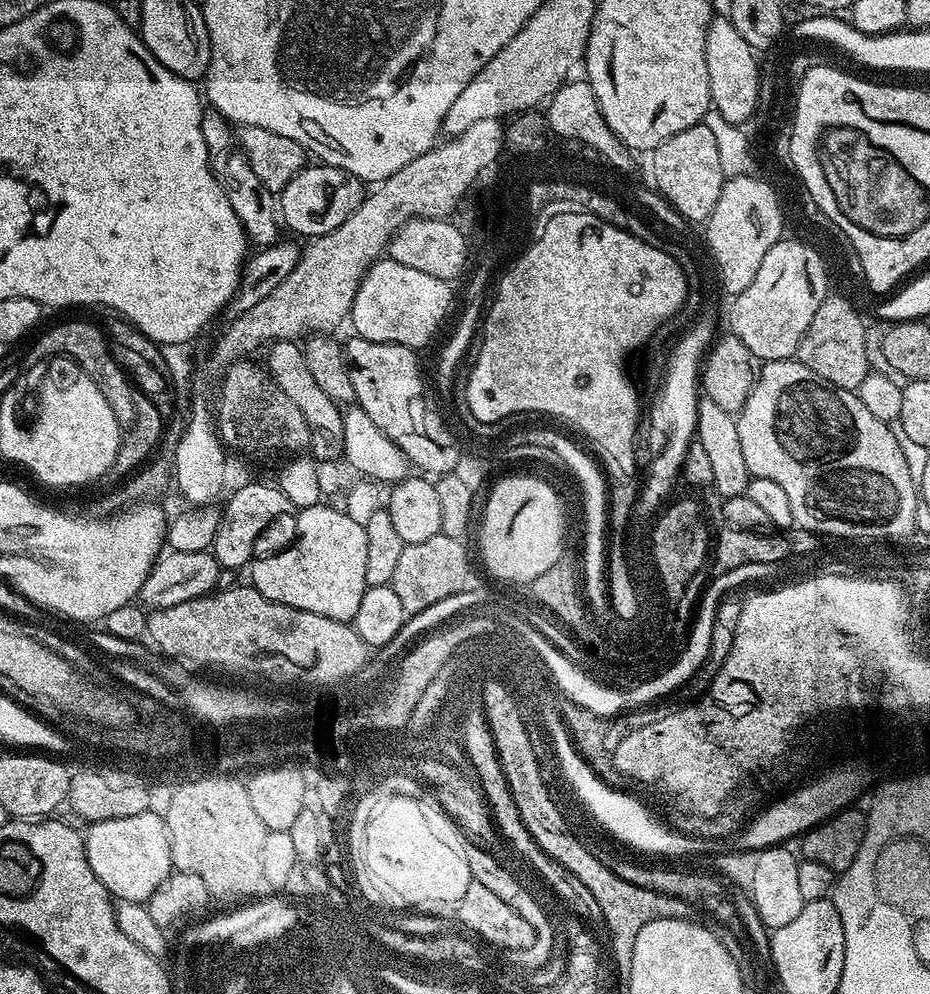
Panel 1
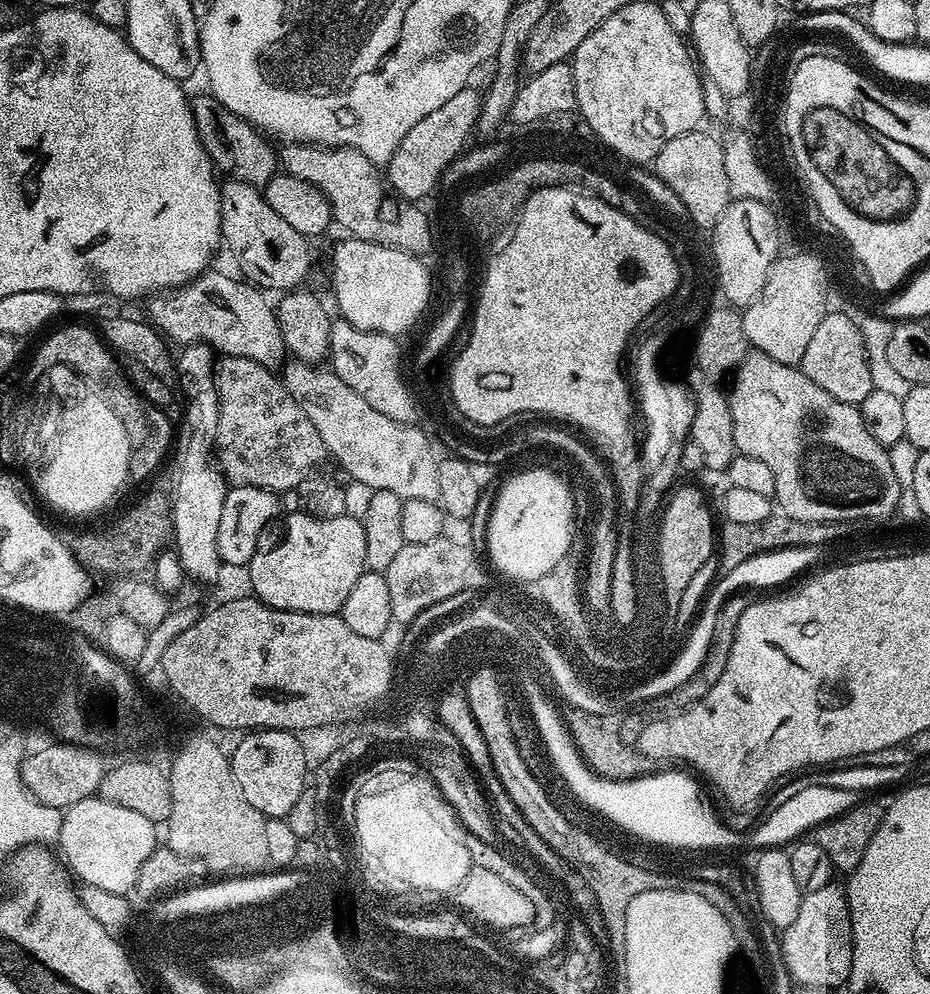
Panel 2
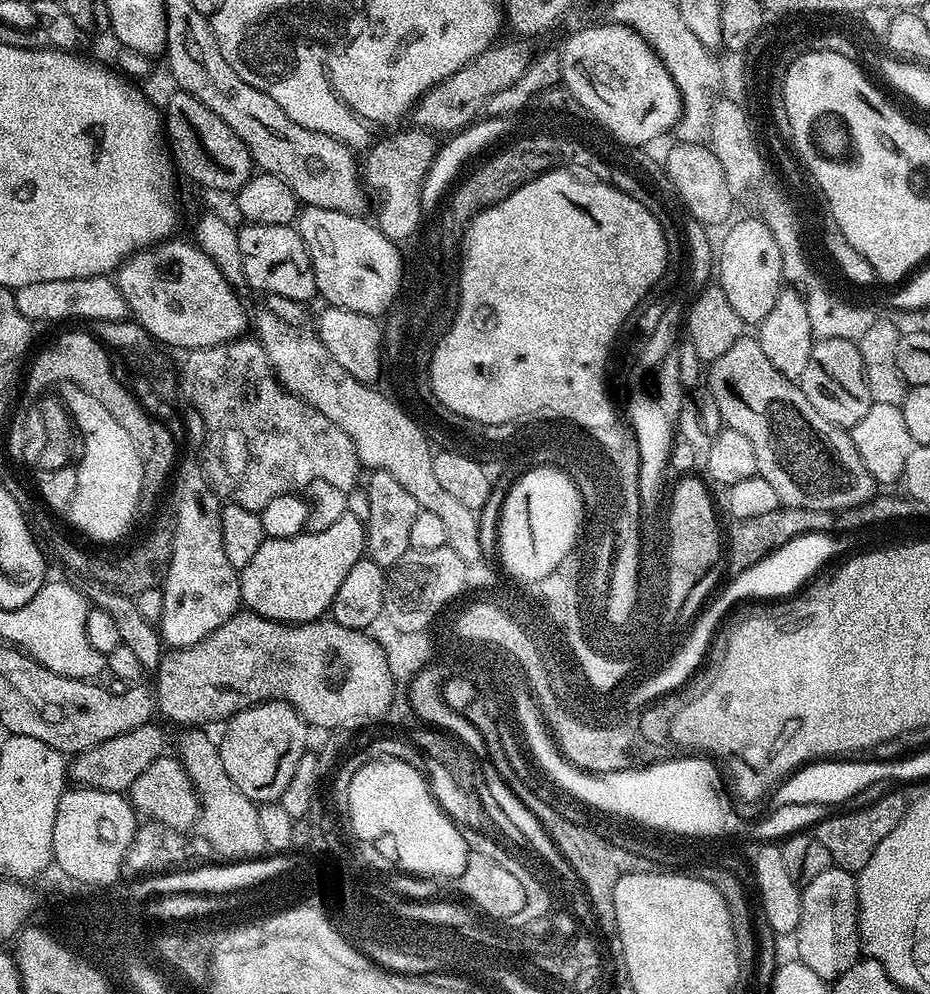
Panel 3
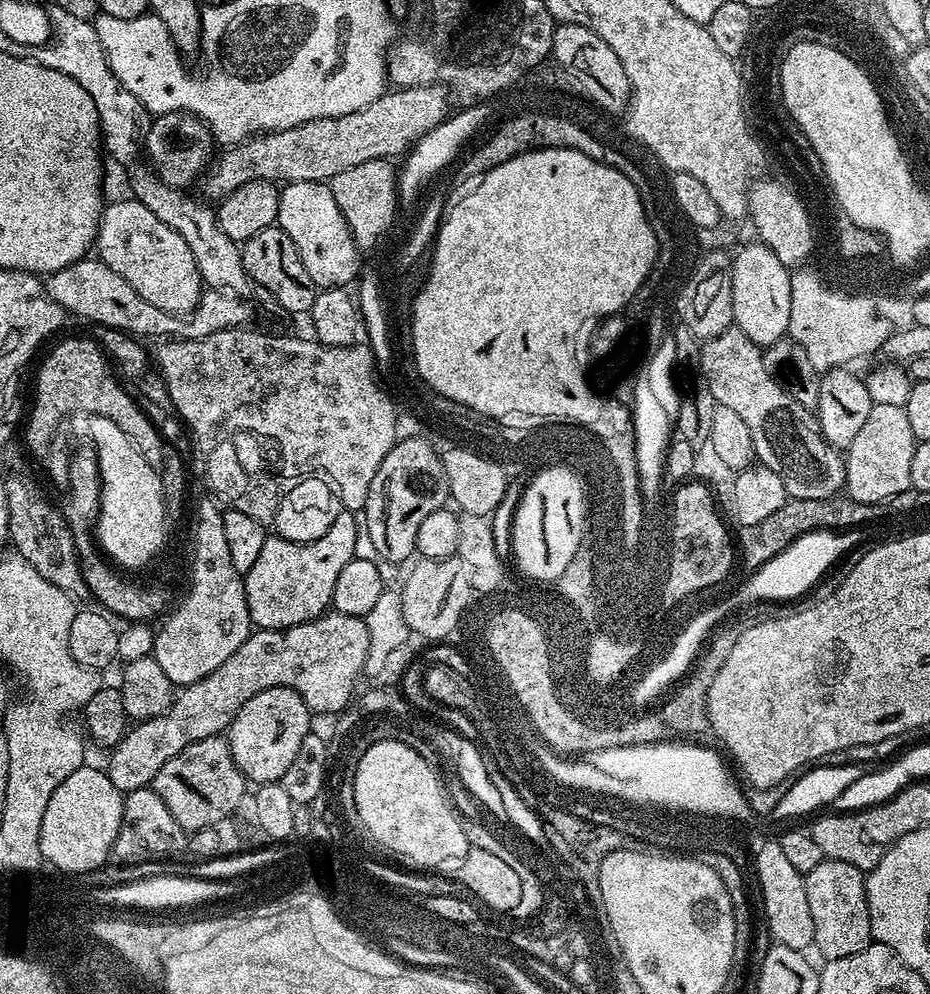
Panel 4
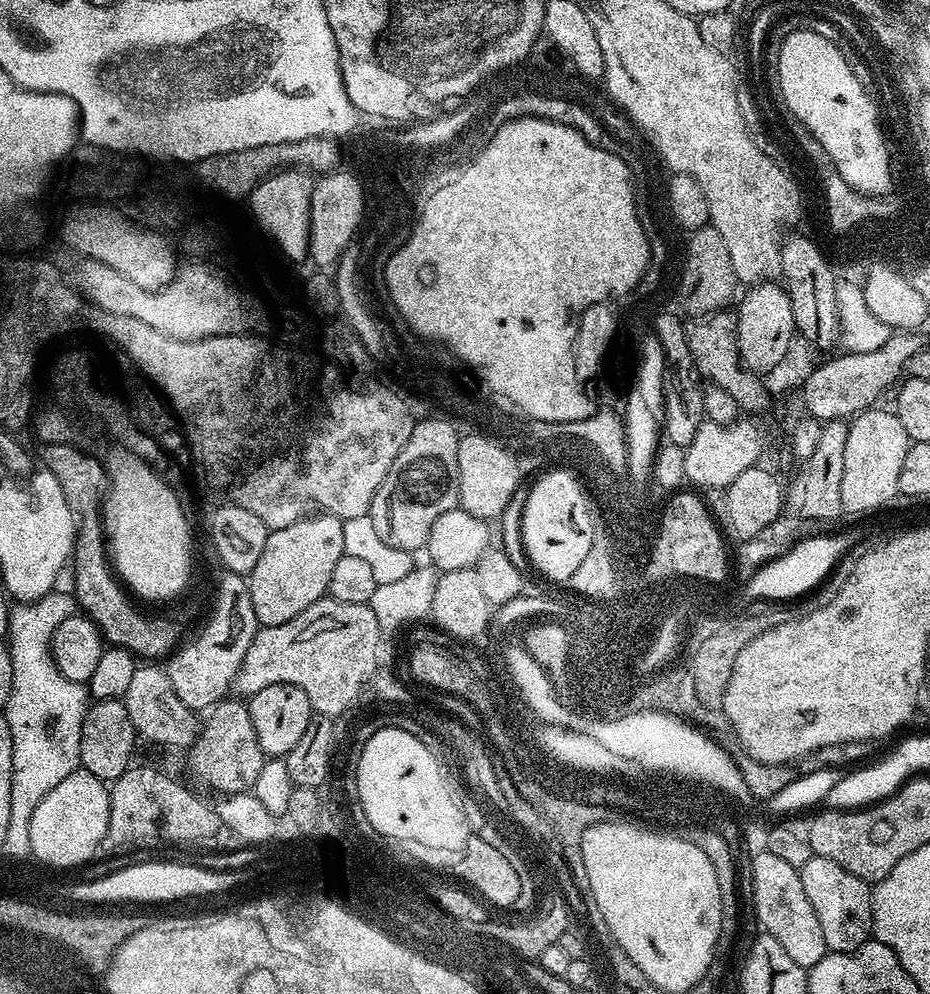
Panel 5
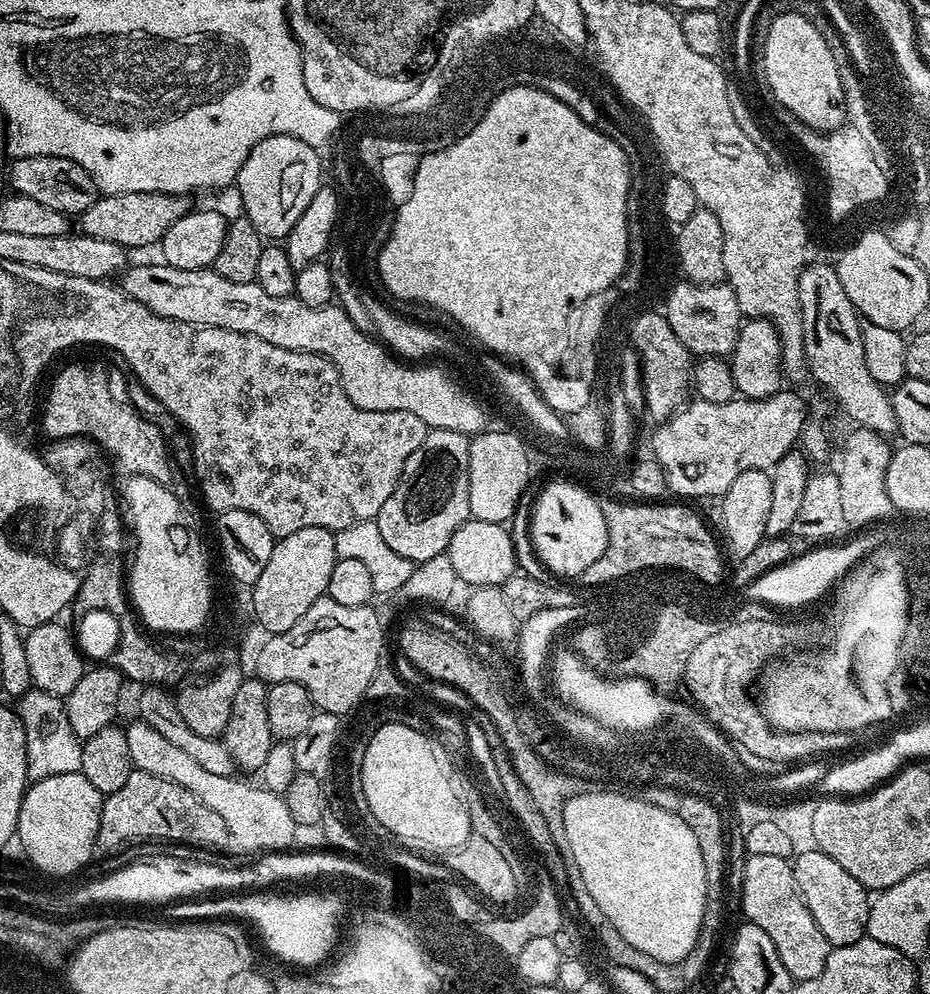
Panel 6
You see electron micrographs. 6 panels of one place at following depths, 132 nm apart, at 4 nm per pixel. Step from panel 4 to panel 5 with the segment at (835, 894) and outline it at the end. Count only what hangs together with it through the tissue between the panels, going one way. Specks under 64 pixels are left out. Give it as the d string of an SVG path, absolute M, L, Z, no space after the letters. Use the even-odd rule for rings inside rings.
M813 856L799 870L802 887L806 889L806 898L810 898L810 906L814 906L814 914L818 914L818 923L822 925L822 935L826 938L829 952L856 952L863 944L867 944L872 931L872 894L869 881L850 874L838 862L830 862L830 858Z

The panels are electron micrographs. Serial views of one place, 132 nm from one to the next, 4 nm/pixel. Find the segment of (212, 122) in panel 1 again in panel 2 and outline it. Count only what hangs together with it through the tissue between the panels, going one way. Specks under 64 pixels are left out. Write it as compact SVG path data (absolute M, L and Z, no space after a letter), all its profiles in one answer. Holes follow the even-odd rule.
M225 179L220 184L220 234L223 247L228 247L234 263L240 267L239 275L245 281L251 282L261 290L273 288L276 294L283 294L289 290L296 290L308 276L312 268L312 252L308 249L309 237L298 234L294 226L289 226L281 216L266 202L263 191L252 184L241 180Z

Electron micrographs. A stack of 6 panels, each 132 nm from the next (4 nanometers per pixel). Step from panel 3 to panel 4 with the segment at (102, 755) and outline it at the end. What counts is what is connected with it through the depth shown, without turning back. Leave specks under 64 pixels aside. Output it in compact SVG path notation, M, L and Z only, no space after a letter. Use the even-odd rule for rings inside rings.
M335 610L329 611L327 614L319 616L317 620L311 620L305 624L299 624L293 628L281 628L279 630L256 630L248 637L246 642L242 642L242 646L238 646L238 650L234 650L234 654L230 654L230 658L226 658L226 662L222 662L222 666L218 666L218 670L214 670L214 674L210 674L206 678L202 678L198 682L181 687L178 692L178 699L168 709L167 713L162 716L155 716L149 720L141 720L133 723L128 731L124 733L124 737L120 739L115 748L111 749L106 765L106 771L110 782L114 782L114 786L121 794L127 794L138 790L139 788L147 788L151 785L152 780L158 774L158 770L162 770L162 766L166 766L166 762L170 762L170 758L177 756L179 752L184 752L186 746L190 746L199 740L205 740L211 736L218 736L227 733L228 728L232 725L232 720L238 714L238 710L242 710L242 706L246 702L250 702L250 698L254 698L254 694L258 694L262 690L270 690L271 688L292 688L306 702L308 709L315 705L317 708L338 708L344 705L344 698L348 693L349 684L352 676L355 676L356 670L360 667L360 661L363 659L364 650L367 648L368 627L363 618L359 616L347 616Z

